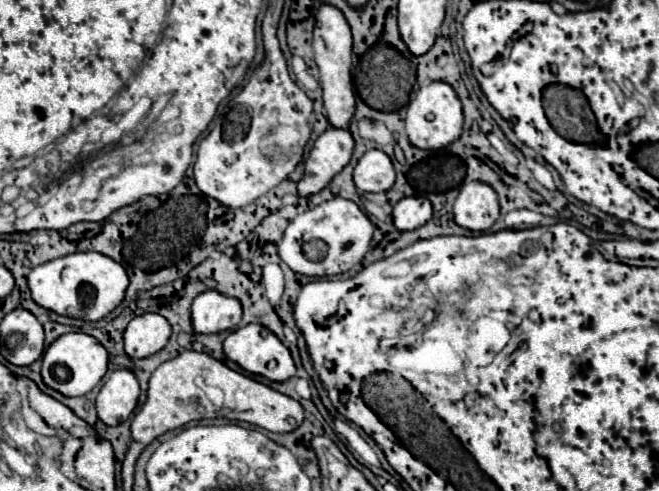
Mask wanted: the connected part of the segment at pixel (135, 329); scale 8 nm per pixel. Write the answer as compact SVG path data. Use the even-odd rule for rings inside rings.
M159 314L135 316L123 334L125 354L131 360L153 356L167 344L169 336L171 326L163 316Z

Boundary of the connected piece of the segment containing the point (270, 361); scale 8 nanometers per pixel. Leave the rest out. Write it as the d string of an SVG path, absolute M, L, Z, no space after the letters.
M247 324L247 326L241 326L239 330L231 332L223 342L223 350L225 350L227 358L233 360L235 364L239 364L243 370L247 370L251 374L259 374L267 380L285 382L291 376L295 376L295 364L293 364L289 348L271 330L263 328L261 324Z

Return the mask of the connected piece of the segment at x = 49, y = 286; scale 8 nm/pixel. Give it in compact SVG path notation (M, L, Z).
M77 252L35 266L29 272L27 282L35 304L59 316L81 318L89 322L101 320L103 316L113 312L121 304L125 290L129 286L125 268L99 252Z

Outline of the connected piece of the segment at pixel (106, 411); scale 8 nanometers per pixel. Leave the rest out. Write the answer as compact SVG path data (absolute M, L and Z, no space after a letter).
M117 368L101 386L95 406L105 426L119 426L135 410L139 400L139 382L127 368Z

